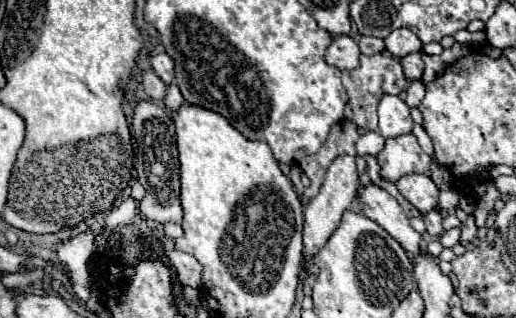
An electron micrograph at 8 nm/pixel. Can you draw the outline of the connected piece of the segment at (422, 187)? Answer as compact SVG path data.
M409 174L397 182L397 188L421 214L427 214L437 208L439 188L429 176Z

